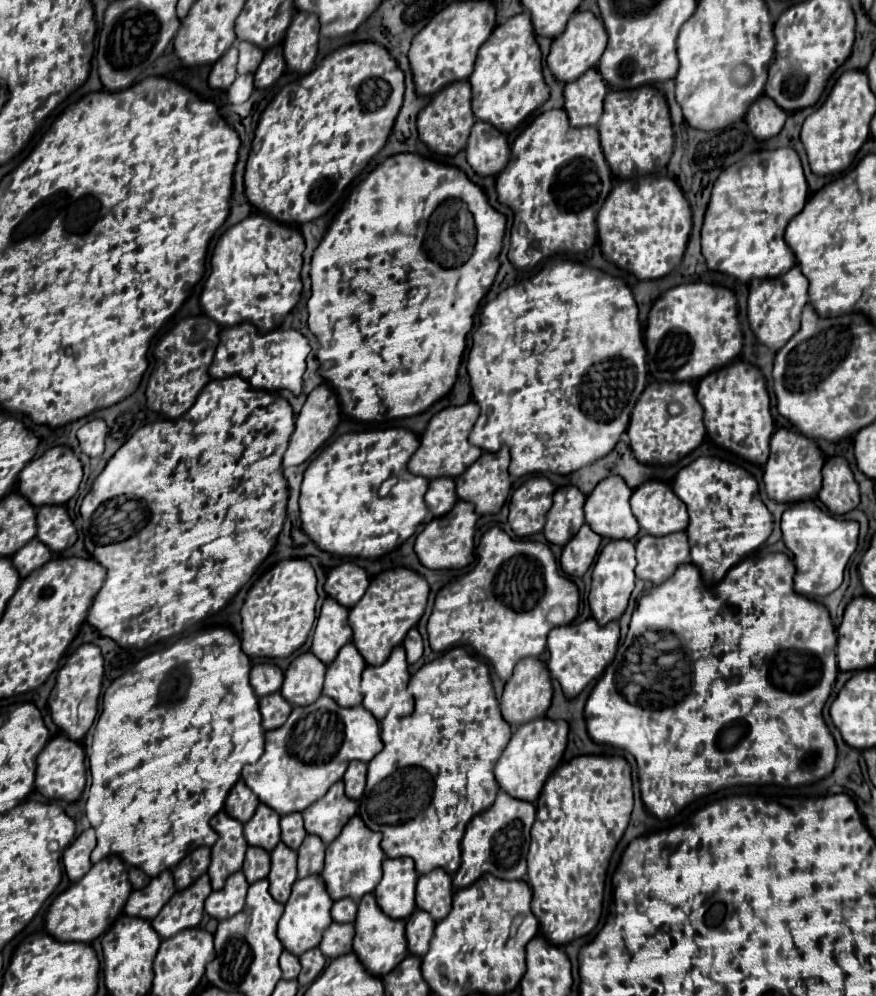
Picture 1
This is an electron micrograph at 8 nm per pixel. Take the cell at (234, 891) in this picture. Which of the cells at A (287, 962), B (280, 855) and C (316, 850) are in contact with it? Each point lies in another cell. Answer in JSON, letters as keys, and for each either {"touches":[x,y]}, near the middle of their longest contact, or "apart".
{"A":"apart","B":"apart","C":"apart"}

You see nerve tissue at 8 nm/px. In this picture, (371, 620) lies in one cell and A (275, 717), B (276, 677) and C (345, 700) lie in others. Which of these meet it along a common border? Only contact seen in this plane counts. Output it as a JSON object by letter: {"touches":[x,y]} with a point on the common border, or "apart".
{"A":"apart","B":"apart","C":{"touches":[359,652]}}

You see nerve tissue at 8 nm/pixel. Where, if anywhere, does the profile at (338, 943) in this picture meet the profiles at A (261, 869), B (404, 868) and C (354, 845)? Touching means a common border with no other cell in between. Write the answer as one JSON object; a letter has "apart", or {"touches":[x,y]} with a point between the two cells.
{"A":"apart","B":"apart","C":"apart"}

